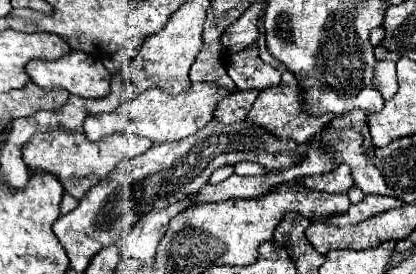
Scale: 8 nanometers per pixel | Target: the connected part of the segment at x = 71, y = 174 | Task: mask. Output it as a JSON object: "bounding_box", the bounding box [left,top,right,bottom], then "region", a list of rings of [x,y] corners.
{"bounding_box":[23,128,151,200],"region":[[[59,128],[55,132],[45,134],[37,132],[37,136],[33,136],[29,144],[25,144],[23,158],[31,170],[45,170],[55,174],[61,180],[65,192],[79,200],[91,186],[109,176],[115,166],[139,154],[145,154],[151,144],[151,140],[145,140],[143,136],[129,136],[129,132],[115,132],[113,136],[105,136],[97,142],[91,142],[83,132],[61,132]]]}

